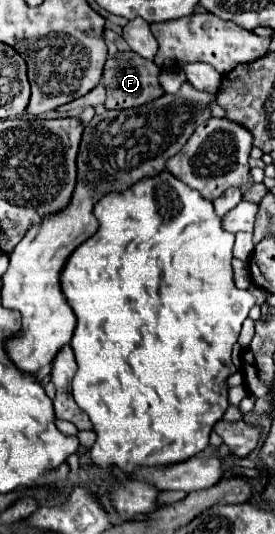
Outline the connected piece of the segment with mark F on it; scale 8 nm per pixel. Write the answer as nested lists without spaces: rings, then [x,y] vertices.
[[[126,51],[116,57],[108,57],[104,75],[102,75],[106,91],[108,91],[108,97],[104,103],[106,109],[130,109],[130,107],[138,107],[142,103],[150,103],[150,101],[162,97],[164,89],[160,85],[158,77],[160,77],[158,67],[150,59],[142,59],[134,51]]]

